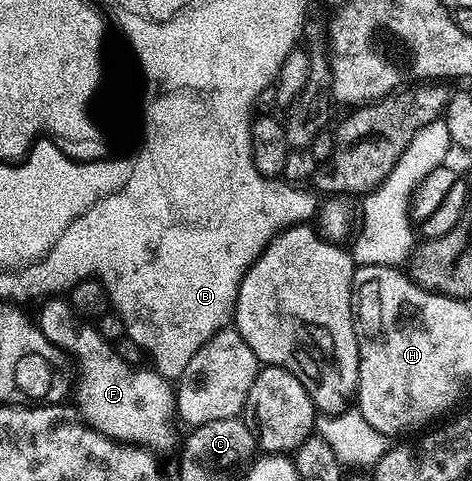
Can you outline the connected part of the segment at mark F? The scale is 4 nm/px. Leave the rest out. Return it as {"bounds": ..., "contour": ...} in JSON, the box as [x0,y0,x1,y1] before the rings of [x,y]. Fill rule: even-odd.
{"bounds":[38,295,178,451],"contour":[[[53,295],[40,307],[38,324],[42,335],[63,349],[78,370],[74,405],[84,421],[113,441],[143,445],[153,451],[170,448],[176,441],[178,426],[173,382],[156,372],[155,368],[144,369],[118,359],[113,342],[106,340],[91,320],[81,317],[63,296]]]}

